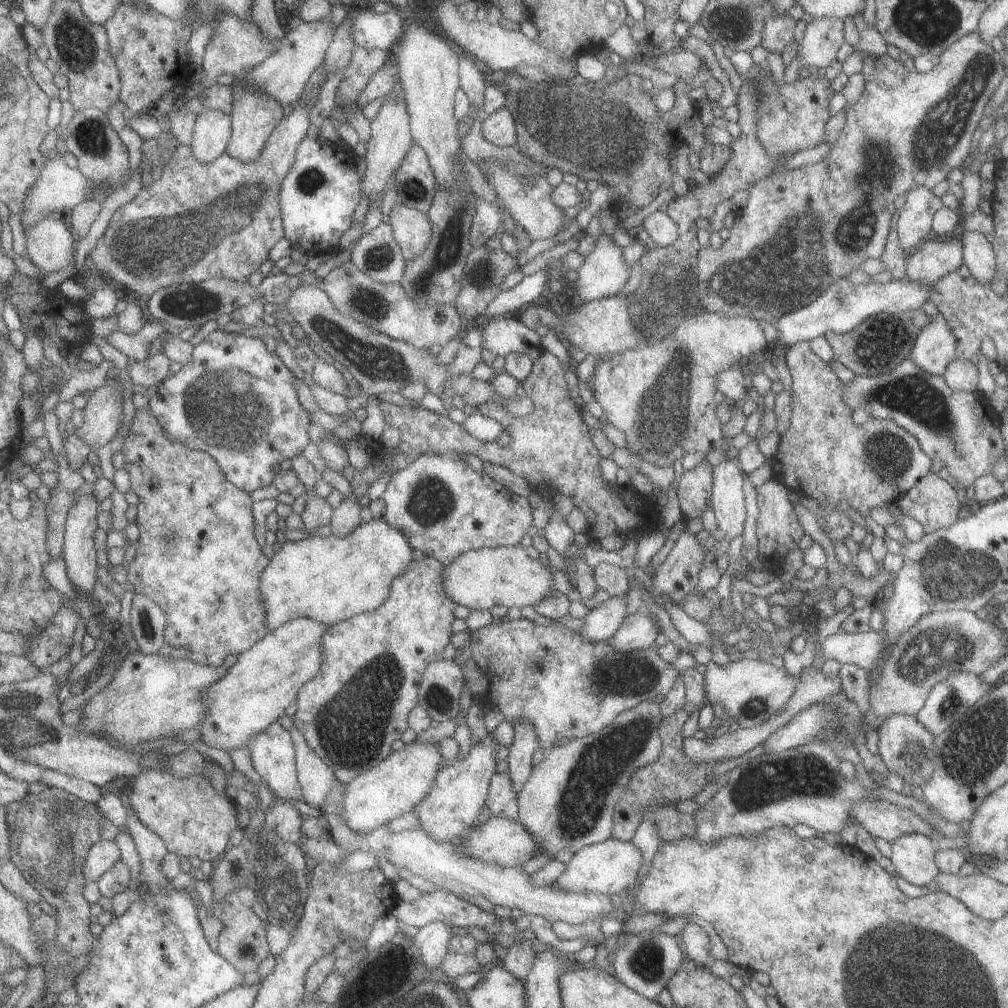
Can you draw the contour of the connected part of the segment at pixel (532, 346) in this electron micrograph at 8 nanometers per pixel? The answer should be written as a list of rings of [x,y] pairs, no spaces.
[[[517,314],[511,318],[481,317],[474,323],[478,324],[478,330],[482,334],[482,348],[497,356],[524,353],[535,361],[545,352],[540,344],[541,336],[536,329],[528,328],[517,318]]]

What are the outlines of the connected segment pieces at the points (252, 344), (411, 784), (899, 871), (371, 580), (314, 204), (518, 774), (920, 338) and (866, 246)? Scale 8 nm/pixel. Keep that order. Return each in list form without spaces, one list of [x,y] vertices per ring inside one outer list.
[[[219,329],[212,332],[195,346],[192,362],[183,365],[158,387],[156,394],[151,396],[150,408],[172,440],[215,456],[231,482],[249,493],[272,485],[279,474],[276,464],[304,455],[313,442],[310,431],[314,422],[298,394],[296,376],[278,354],[268,350],[262,337]]]
[[[418,740],[405,744],[403,751],[394,751],[381,766],[358,776],[354,784],[347,785],[342,818],[350,828],[364,835],[384,824],[393,823],[399,817],[413,813],[426,796],[430,795],[444,768],[445,759],[440,744],[422,743]]]
[[[908,833],[891,842],[890,860],[895,875],[906,882],[930,889],[939,873],[933,840],[920,833]]]
[[[385,518],[372,519],[364,523],[352,535],[342,538],[335,534],[323,537],[315,534],[301,541],[288,541],[277,547],[267,572],[262,577],[262,594],[268,608],[268,626],[277,630],[298,617],[308,617],[324,624],[339,625],[356,615],[380,608],[391,595],[393,584],[398,576],[413,563],[414,548],[406,533]]]
[[[307,137],[306,140],[302,142],[301,148],[297,153],[297,160],[294,162],[294,167],[290,170],[290,175],[286,178],[285,184],[283,184],[281,194],[281,207],[283,208],[286,237],[293,240],[297,247],[304,248],[304,250],[308,250],[309,253],[316,255],[328,254],[328,252],[340,250],[340,240],[342,240],[342,236],[355,224],[354,214],[356,214],[356,210],[358,210],[358,206],[360,206],[360,202],[362,202],[362,198],[364,198],[364,196],[362,196],[362,182],[364,182],[364,178],[360,176],[360,172],[358,172],[356,166],[352,164],[352,158],[350,158],[352,154],[353,151],[351,151],[351,154],[348,154],[348,148],[344,147],[341,142],[332,143],[330,141],[310,137]]]
[[[513,724],[514,741],[509,748],[508,776],[513,781],[514,792],[520,793],[532,771],[533,754],[540,749],[537,732],[532,724]]]
[[[938,313],[918,333],[909,357],[927,373],[942,375],[950,361],[955,359],[956,345],[957,336]]]
[[[977,30],[962,36],[949,46],[940,55],[938,64],[926,73],[907,72],[904,63],[898,59],[893,59],[888,55],[867,55],[863,59],[861,70],[865,80],[864,92],[860,100],[854,104],[853,108],[846,109],[846,120],[844,128],[833,147],[816,164],[802,165],[796,169],[770,173],[761,180],[758,180],[748,192],[750,196],[743,208],[736,211],[736,219],[732,228],[730,228],[730,237],[723,240],[722,246],[716,250],[706,245],[700,249],[696,261],[696,282],[699,286],[700,304],[706,311],[726,316],[726,318],[748,317],[756,320],[764,320],[766,324],[776,322],[776,319],[783,314],[801,309],[803,306],[814,302],[834,281],[845,278],[852,270],[862,268],[862,263],[868,258],[879,259],[883,253],[887,236],[890,232],[890,219],[895,212],[894,201],[900,194],[905,194],[912,186],[926,186],[932,189],[936,184],[942,182],[948,176],[950,170],[961,167],[965,158],[972,148],[972,135],[978,127],[978,123],[983,118],[990,96],[1000,86],[1004,80],[1006,69],[1003,65],[1002,56],[998,54],[992,44],[984,42]]]

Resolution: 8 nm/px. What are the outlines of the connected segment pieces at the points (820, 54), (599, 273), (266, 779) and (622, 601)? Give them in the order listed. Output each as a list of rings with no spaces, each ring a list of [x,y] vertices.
[[[815,18],[806,25],[804,37],[797,43],[796,58],[784,69],[783,80],[794,82],[802,68],[827,67],[844,44],[844,21],[840,18]]]
[[[603,233],[595,248],[584,258],[582,266],[576,270],[578,278],[574,301],[594,301],[620,293],[632,269],[622,258],[622,247]]]
[[[276,722],[266,732],[254,736],[246,744],[246,747],[248,747],[252,754],[254,762],[252,765],[255,770],[259,772],[263,782],[268,784],[280,799],[306,802],[305,792],[299,781],[297,745],[290,730],[286,730],[280,722]]]
[[[610,596],[608,601],[600,603],[582,619],[580,636],[589,643],[607,641],[617,631],[625,619],[627,598]]]

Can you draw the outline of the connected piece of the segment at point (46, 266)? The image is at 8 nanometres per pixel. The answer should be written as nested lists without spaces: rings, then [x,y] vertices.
[[[58,216],[46,217],[25,231],[27,258],[46,274],[76,265],[76,236]]]

